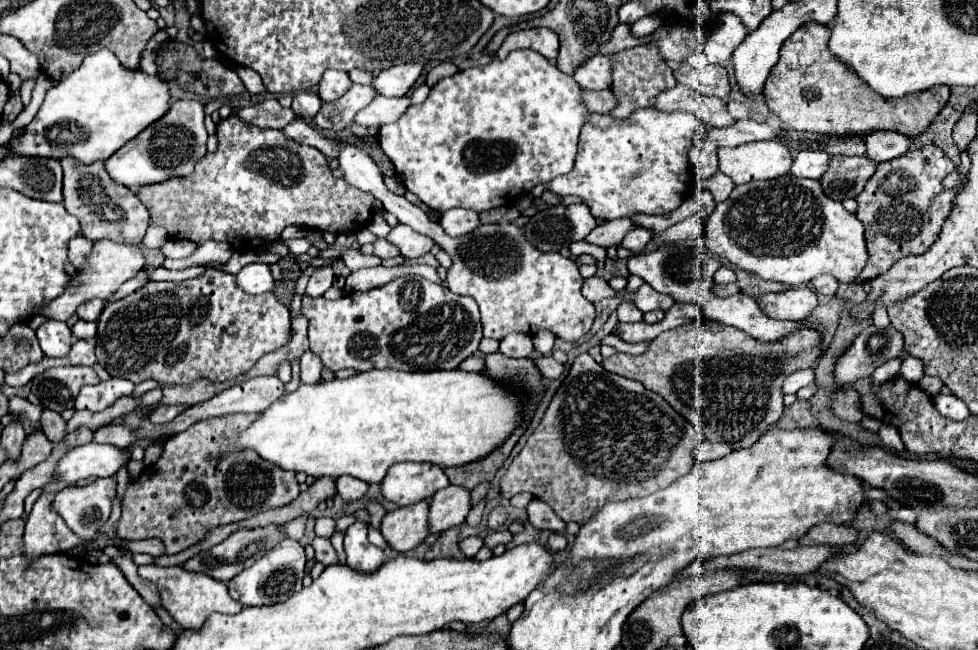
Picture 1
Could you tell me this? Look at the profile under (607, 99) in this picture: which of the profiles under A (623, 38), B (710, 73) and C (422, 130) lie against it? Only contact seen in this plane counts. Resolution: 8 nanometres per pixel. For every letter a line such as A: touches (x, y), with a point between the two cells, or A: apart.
A: apart
B: apart
C: touches (584, 102)

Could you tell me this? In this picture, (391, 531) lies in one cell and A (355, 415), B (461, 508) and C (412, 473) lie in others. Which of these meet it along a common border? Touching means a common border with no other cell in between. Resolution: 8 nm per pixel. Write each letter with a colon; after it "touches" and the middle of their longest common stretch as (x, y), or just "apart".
A: apart
B: touches (427, 517)
C: touches (414, 503)

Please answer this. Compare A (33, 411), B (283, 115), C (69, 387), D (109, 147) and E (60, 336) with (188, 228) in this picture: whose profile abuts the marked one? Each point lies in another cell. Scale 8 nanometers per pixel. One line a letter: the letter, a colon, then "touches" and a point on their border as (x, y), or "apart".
A: apart
B: touches (255, 124)
C: apart
D: apart
E: apart

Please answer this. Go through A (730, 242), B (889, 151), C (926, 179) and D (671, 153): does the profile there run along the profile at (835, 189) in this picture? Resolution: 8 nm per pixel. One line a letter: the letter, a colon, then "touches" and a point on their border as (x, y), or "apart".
A: touches (826, 194)
B: touches (870, 160)
C: touches (866, 181)
D: apart

